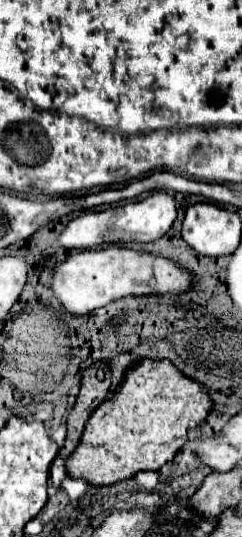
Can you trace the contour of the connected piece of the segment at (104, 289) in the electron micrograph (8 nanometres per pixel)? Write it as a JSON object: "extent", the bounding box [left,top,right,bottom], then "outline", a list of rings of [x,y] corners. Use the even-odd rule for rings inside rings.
{"extent":[51,245,191,317],"outline":[[[111,245],[101,251],[73,253],[63,261],[53,277],[51,291],[61,301],[63,309],[81,317],[125,295],[163,295],[181,293],[191,287],[191,273],[181,269],[171,259]]]}

